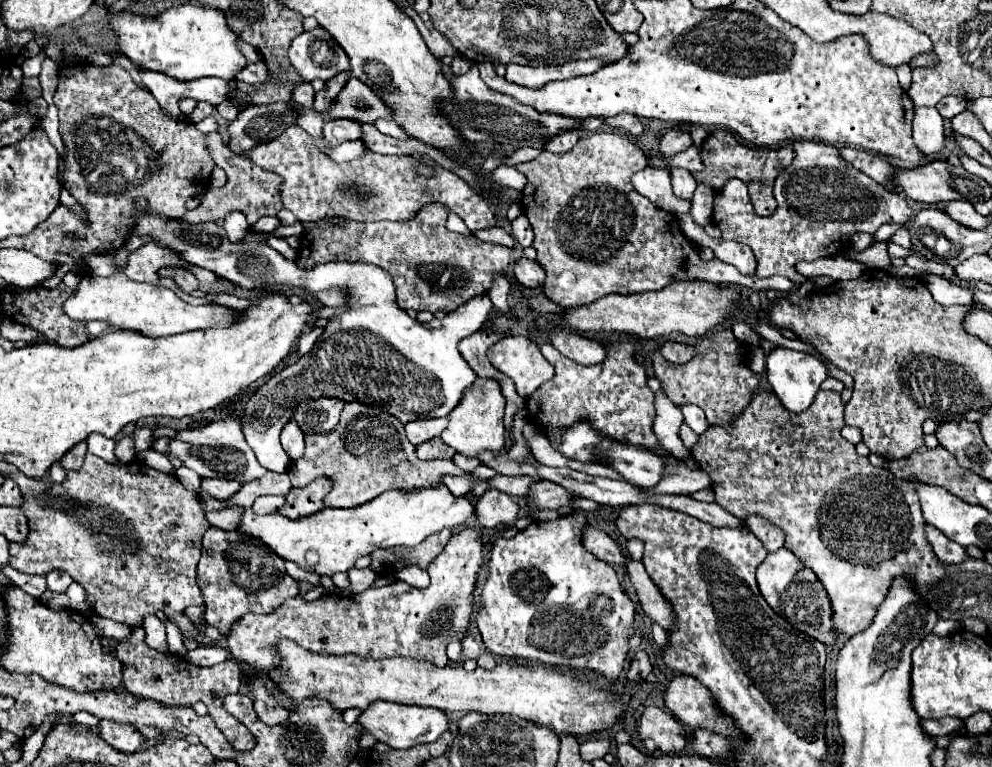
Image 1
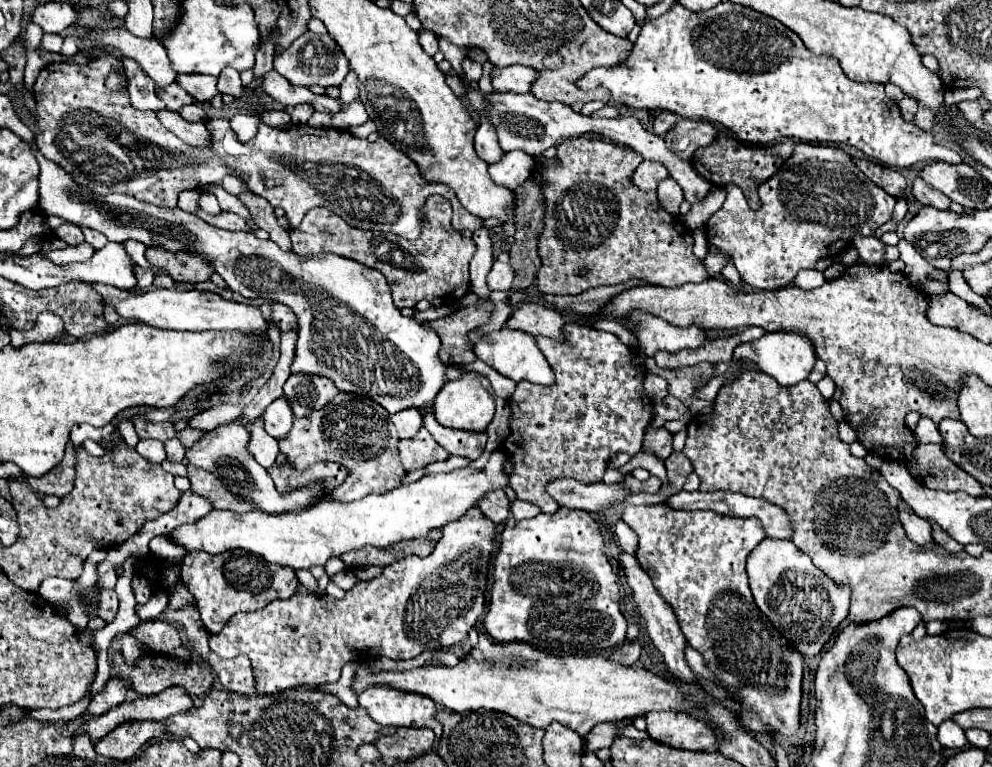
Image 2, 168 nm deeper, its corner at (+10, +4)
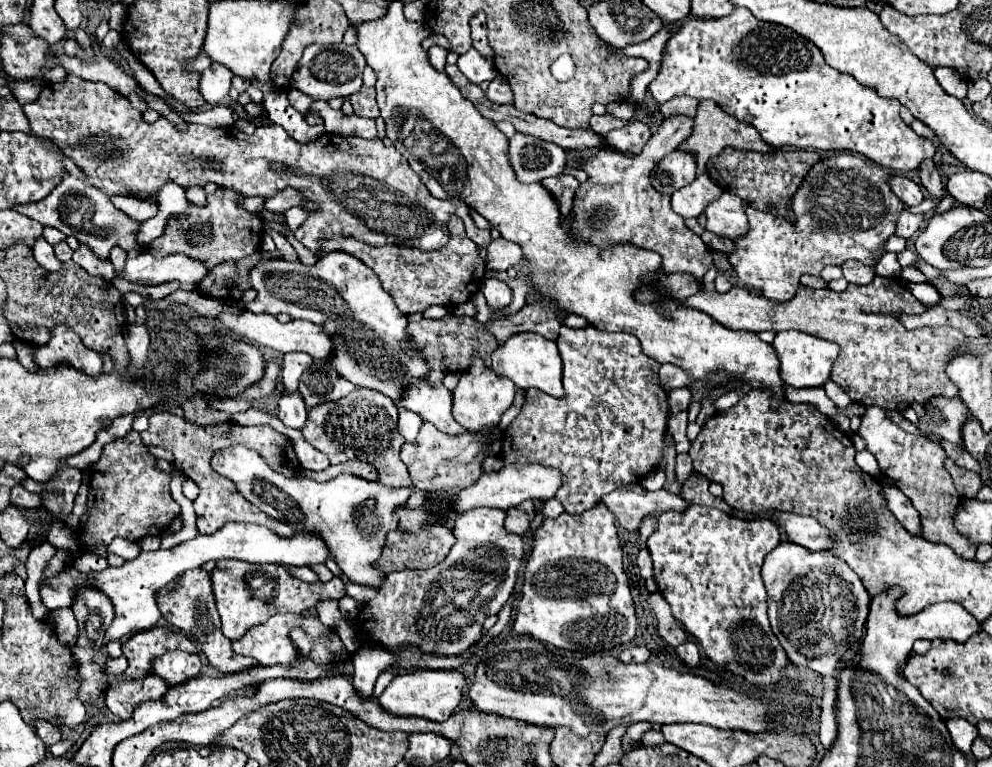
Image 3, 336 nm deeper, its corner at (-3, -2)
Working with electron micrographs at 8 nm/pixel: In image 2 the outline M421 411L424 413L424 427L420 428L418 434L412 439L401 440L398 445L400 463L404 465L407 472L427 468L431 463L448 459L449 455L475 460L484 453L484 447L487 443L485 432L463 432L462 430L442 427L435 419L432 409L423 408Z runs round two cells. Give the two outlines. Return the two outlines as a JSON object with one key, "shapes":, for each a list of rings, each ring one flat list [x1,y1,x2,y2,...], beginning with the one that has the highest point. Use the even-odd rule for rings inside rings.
{"shapes":[[[423,408,421,411,424,413,424,428,449,455,458,455,467,457,468,460,475,460,484,453,484,447,487,443,485,432,463,432,462,430,442,427,435,419,432,409]],[[420,428,412,439,399,441,400,463,407,472,427,468,431,463,448,459,449,453,436,443,426,428]]]}

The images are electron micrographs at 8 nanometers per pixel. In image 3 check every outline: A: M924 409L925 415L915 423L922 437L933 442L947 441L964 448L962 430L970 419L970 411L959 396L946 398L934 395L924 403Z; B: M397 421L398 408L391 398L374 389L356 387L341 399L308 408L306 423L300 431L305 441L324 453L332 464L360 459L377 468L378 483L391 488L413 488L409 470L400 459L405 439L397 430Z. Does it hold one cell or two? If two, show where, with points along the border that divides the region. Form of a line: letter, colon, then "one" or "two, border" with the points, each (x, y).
A: one
B: one

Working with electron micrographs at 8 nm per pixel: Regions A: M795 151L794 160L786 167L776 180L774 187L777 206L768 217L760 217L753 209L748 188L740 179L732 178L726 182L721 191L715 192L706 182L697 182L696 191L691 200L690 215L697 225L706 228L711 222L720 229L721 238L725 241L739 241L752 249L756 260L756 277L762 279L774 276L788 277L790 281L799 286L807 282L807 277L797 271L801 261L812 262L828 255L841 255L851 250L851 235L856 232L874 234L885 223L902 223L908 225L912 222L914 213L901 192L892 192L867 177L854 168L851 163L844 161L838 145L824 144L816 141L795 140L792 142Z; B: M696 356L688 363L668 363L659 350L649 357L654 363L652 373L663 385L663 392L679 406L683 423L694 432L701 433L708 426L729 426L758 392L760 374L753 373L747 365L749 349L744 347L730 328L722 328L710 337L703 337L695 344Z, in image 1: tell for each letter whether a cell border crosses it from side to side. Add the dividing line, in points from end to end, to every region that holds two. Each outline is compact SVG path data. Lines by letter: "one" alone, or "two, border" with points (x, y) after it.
A: two, border (715, 192), (712, 198), (711, 218), (713, 221)
B: two, border (679, 406), (684, 403), (695, 404), (704, 413), (709, 425)

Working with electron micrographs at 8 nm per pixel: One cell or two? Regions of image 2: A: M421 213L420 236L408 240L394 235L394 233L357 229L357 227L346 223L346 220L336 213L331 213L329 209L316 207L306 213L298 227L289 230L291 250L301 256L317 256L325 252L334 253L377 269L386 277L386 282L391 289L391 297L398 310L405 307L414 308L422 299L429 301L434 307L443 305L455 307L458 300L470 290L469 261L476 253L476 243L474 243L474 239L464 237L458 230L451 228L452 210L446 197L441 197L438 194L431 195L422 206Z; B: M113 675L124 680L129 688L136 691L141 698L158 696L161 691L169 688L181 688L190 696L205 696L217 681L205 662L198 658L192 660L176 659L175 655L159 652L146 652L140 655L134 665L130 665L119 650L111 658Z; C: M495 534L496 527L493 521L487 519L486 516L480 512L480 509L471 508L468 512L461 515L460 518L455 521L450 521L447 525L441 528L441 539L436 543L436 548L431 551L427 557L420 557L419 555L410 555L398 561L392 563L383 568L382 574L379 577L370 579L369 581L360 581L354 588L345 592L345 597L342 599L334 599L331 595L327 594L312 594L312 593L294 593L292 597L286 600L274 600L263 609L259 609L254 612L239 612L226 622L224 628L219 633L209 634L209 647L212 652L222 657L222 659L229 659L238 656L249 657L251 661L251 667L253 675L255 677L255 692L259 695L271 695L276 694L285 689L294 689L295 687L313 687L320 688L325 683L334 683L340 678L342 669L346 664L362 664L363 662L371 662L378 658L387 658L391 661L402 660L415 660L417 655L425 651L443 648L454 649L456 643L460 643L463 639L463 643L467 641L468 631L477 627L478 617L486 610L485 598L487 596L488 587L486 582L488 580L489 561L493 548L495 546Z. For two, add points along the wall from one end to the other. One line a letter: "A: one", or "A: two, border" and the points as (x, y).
A: one
B: one
C: one

